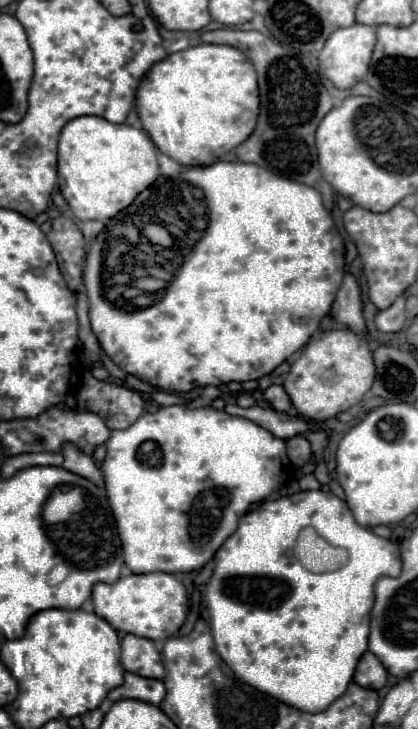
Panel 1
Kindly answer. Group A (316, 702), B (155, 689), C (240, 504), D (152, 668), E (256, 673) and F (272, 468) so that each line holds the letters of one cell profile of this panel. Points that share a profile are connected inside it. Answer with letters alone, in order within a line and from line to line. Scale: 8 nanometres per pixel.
A E
B
C F
D

